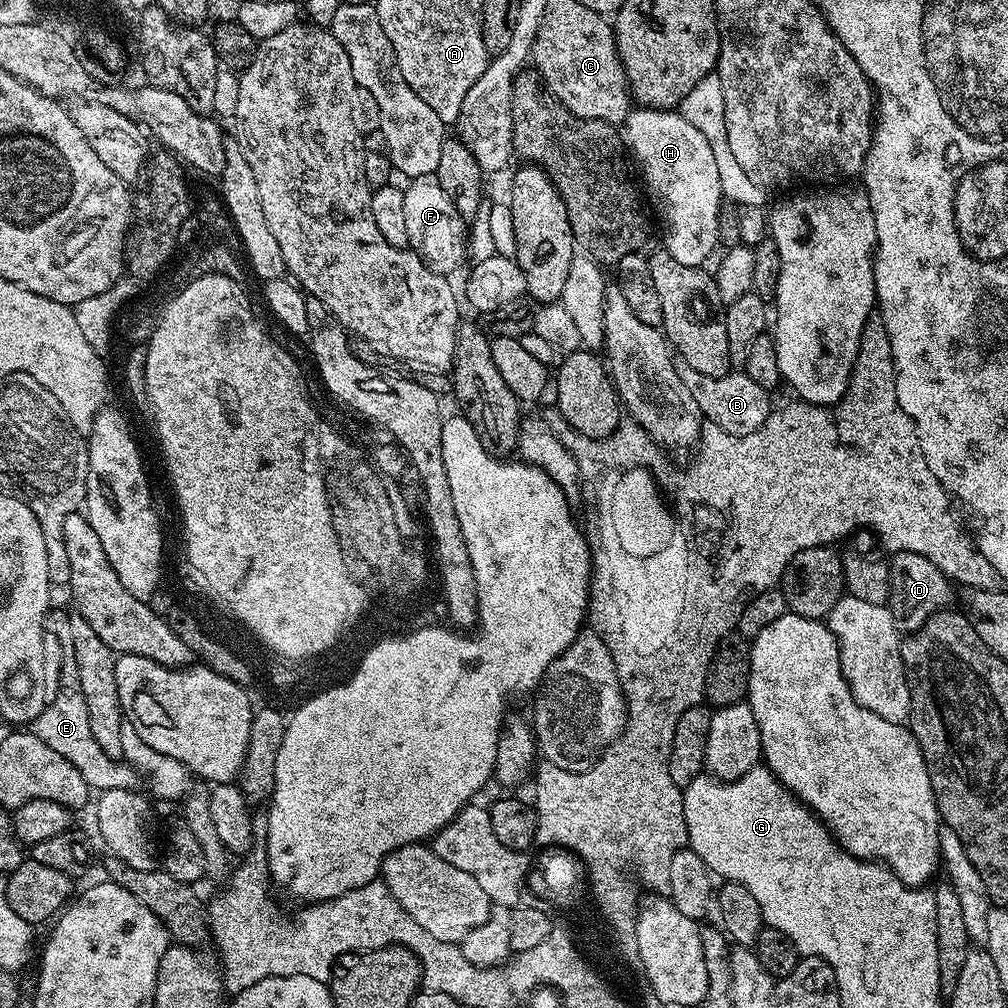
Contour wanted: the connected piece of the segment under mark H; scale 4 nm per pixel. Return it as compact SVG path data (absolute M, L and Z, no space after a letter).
M637 107L624 119L622 139L631 159L633 156L640 163L649 190L664 207L668 229L662 232L663 251L686 266L701 267L703 260L718 248L718 214L724 195L706 134L686 122L679 111Z

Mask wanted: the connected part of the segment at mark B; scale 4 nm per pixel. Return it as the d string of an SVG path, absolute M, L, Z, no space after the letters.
M682 359L676 360L676 369L678 378L686 382L686 390L690 390L694 402L698 402L701 417L707 423L717 424L726 430L726 434L754 434L754 430L758 430L758 426L762 426L762 422L766 422L766 418L774 411L774 403L768 397L771 396L769 389L758 386L758 382L754 382L754 378L747 376L743 370L733 370L722 378L710 378L710 374L698 374L690 362Z

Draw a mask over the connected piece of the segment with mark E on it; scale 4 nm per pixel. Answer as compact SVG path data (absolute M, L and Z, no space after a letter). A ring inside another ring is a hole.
M61 618L56 624L56 640L64 651L64 661L60 664L60 689L45 703L42 714L32 721L30 728L36 737L50 750L62 754L66 762L78 766L78 774L86 778L89 789L97 793L119 788L139 789L142 777L131 764L123 759L110 756L98 746L93 731L90 730L90 717L86 714L86 698L82 698L82 682L78 682L78 662L74 662L74 638L70 638L70 626L67 619Z

